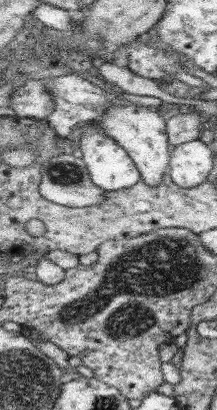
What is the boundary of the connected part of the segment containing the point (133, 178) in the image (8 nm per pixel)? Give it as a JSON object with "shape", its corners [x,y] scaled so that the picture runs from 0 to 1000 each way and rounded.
{"shape":[[[415,305],[364,351],[442,454],[484,466],[558,466],[650,441],[650,415],[599,373],[452,310]]]}

